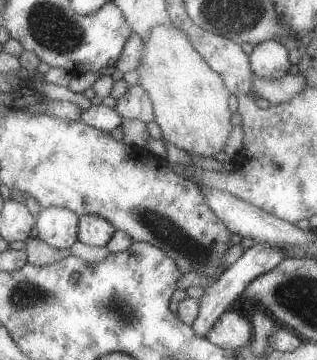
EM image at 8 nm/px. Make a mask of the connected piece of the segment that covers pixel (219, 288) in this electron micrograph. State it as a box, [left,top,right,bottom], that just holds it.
[190,243,287,339]

